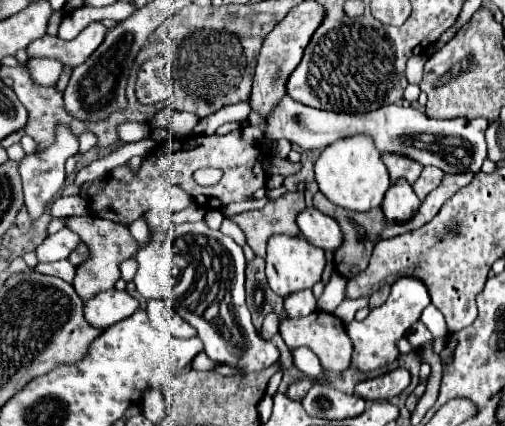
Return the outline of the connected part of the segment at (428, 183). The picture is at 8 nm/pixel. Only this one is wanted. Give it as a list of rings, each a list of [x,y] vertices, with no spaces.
[[[424,167],[422,175],[418,177],[418,181],[412,185],[414,193],[418,195],[418,199],[424,199],[430,191],[434,191],[440,185],[442,177],[444,177],[444,173],[438,167]]]

